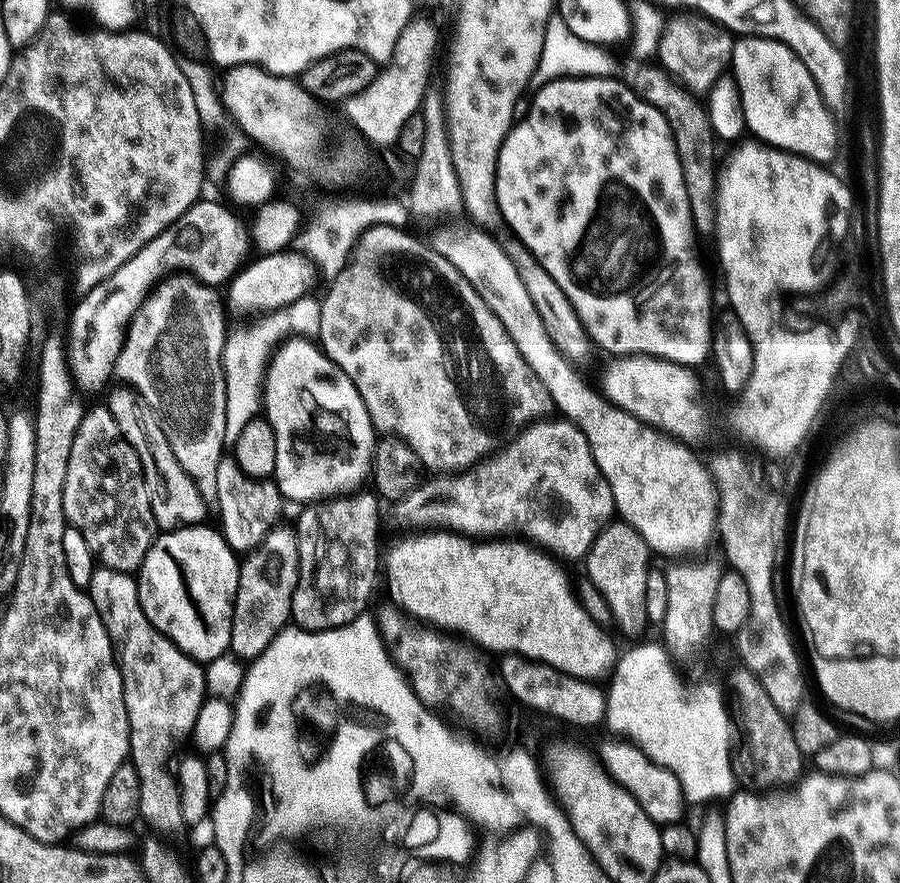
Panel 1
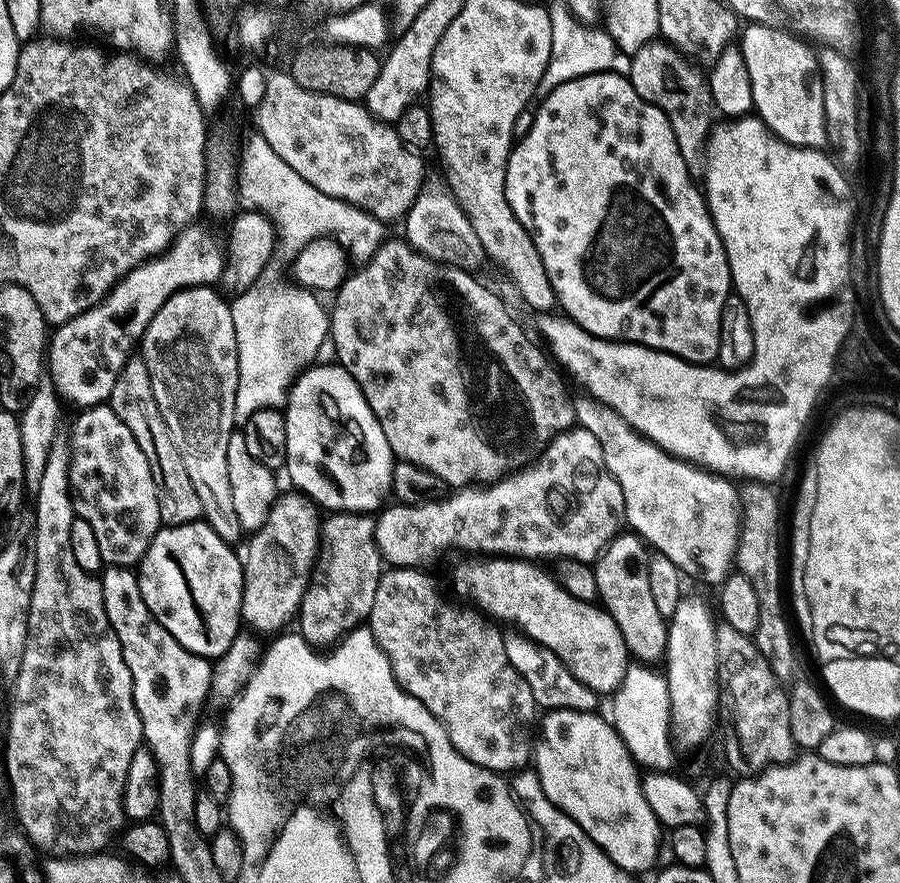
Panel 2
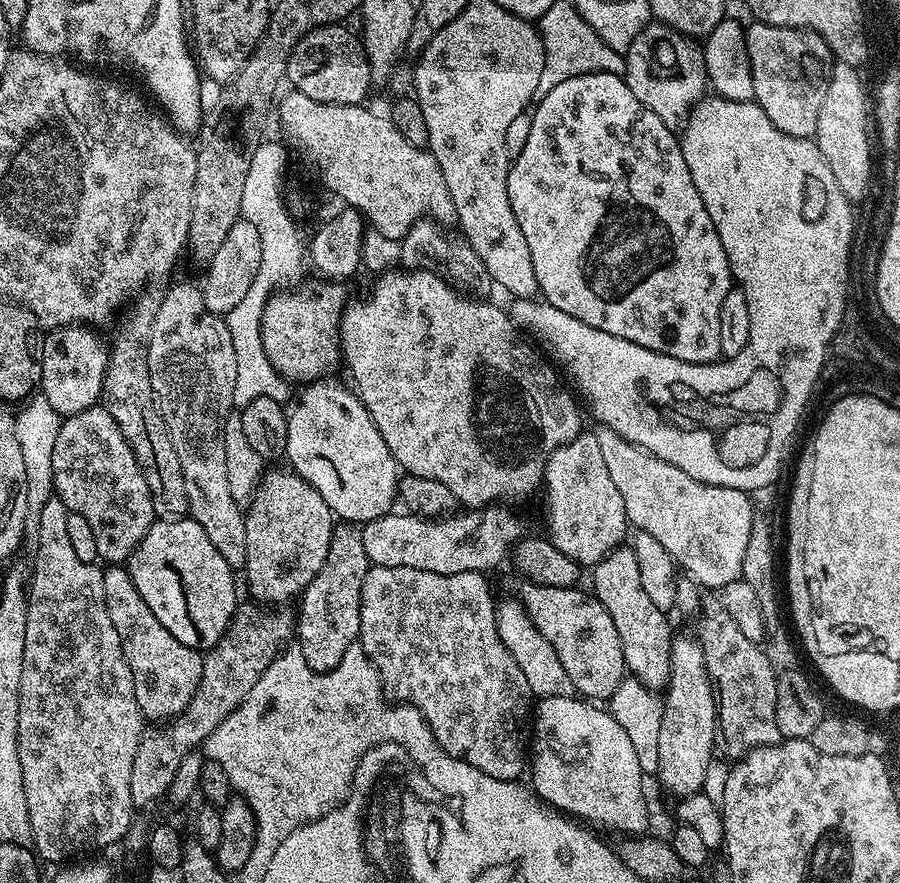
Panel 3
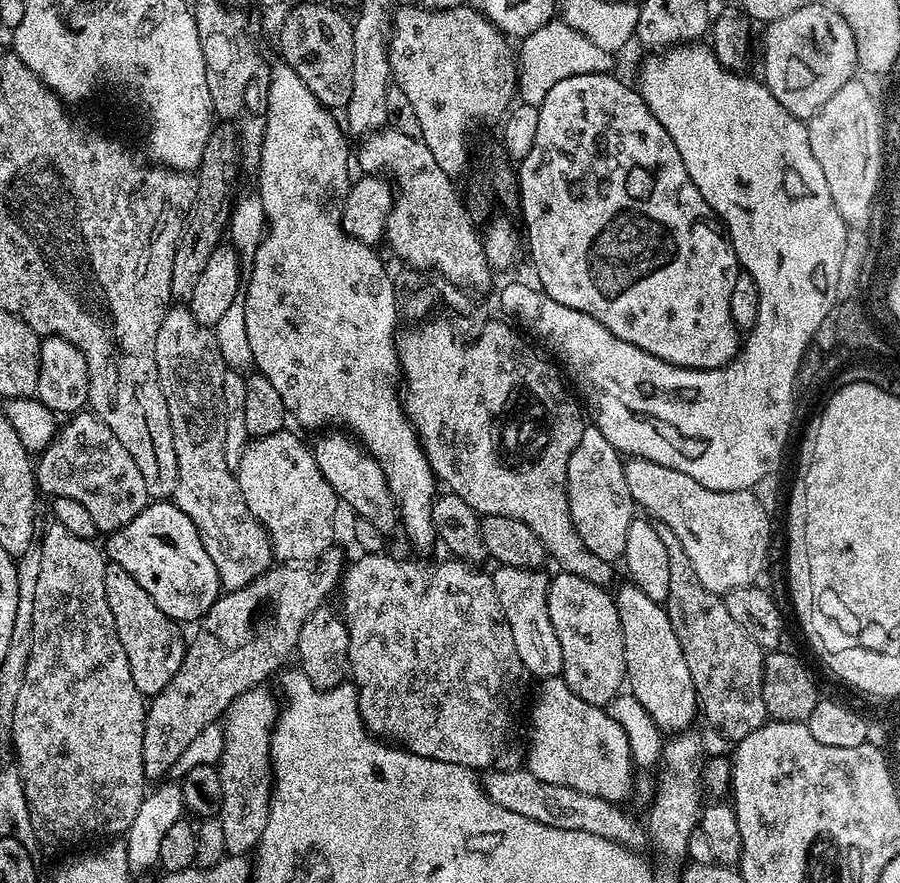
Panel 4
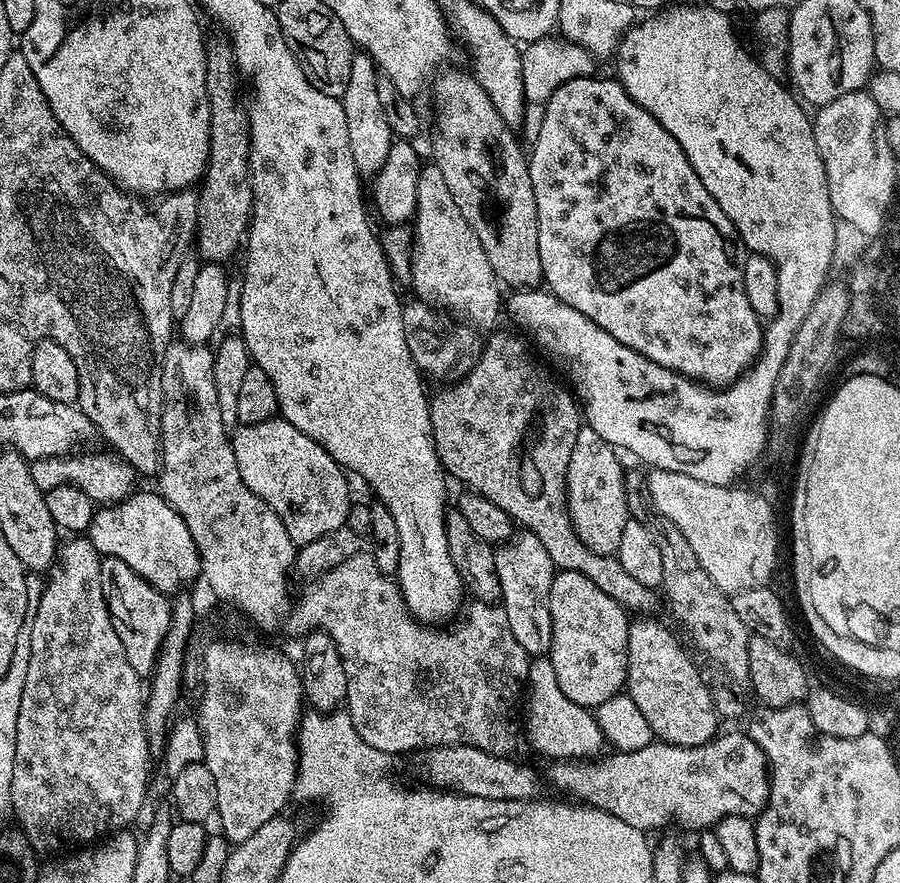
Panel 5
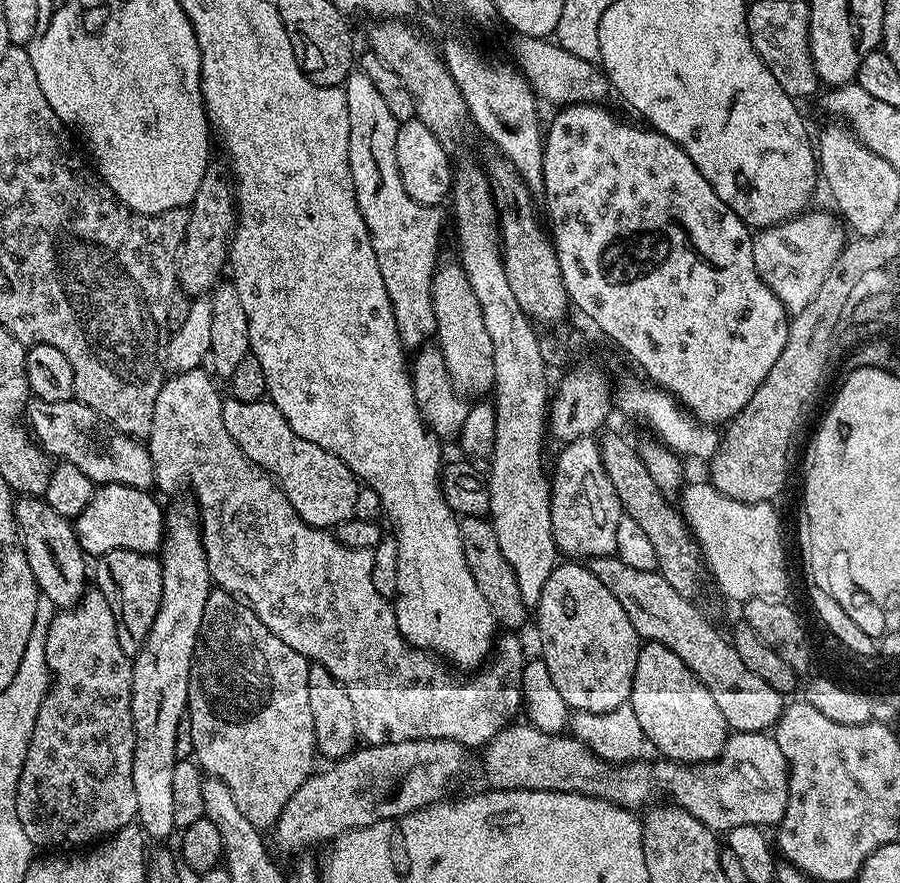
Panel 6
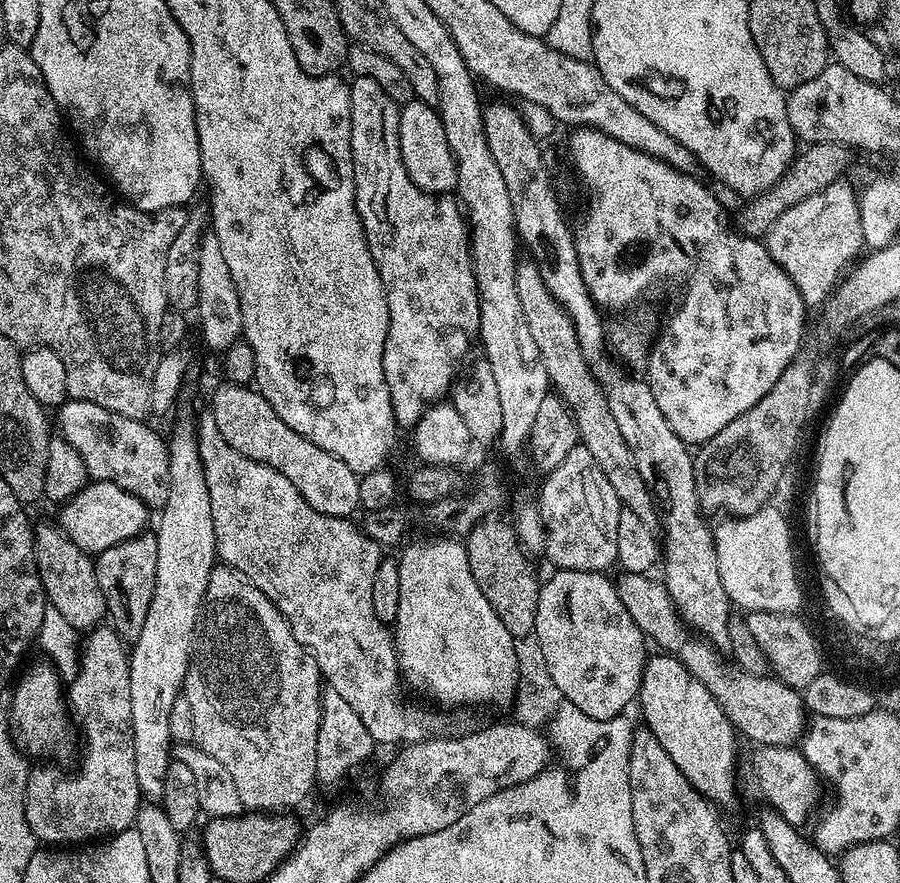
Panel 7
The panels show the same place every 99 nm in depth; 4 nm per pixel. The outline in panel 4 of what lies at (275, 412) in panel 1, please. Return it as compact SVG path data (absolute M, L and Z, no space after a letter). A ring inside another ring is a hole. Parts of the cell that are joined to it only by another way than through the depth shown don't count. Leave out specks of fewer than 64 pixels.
M336 430L329 431L324 435L328 434L329 436L322 437L317 444L314 444L314 451L318 466L330 482L330 486L336 491L337 497L343 503L345 500L350 507L356 508L355 515L359 519L374 522L374 526L378 526L380 532L391 534L395 528L397 531L396 500L386 482L382 466L373 456L368 455L355 439L349 438Z

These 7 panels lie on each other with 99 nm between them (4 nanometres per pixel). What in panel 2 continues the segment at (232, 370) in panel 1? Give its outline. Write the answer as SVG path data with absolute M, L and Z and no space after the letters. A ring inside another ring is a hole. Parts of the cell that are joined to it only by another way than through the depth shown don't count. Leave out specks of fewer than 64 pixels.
M264 278L246 289L242 298L231 301L238 350L238 394L234 398L237 425L243 426L250 418L250 414L263 408L283 409L288 397L288 389L296 376L309 367L317 359L315 356L323 350L324 344L326 348L329 343L330 312L325 305L324 308L320 305L321 297L307 288L291 287L284 284L271 284L268 278Z

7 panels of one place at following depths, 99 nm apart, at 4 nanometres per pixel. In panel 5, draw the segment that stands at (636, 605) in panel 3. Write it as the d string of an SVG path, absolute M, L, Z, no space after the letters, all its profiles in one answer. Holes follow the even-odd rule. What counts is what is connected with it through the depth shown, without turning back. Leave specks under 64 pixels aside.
M636 618L629 623L626 694L634 698L634 702L638 702L638 710L642 710L646 722L650 722L650 730L657 741L677 744L683 748L706 744L718 732L718 717L712 701L712 688L700 677L695 662L688 657L687 650L676 641L675 634L666 625L652 619L656 618Z

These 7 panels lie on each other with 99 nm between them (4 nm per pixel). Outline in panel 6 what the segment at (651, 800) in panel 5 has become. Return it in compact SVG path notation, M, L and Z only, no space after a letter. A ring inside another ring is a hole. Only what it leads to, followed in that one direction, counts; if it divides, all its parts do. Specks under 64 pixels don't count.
M513 722L504 728L489 742L483 745L484 776L496 790L525 788L535 792L578 792L582 796L597 796L599 800L610 800L614 804L629 810L640 810L649 803L648 776L665 784L672 791L672 796L679 807L685 808L694 818L707 826L711 832L726 834L734 826L758 824L761 826L779 825L786 814L788 805L788 763L778 746L775 735L762 732L732 732L718 758L706 764L661 763L661 768L648 768L644 762L629 762L619 766L608 763L600 756L595 756L587 743L576 739L571 734L543 732L527 722Z

